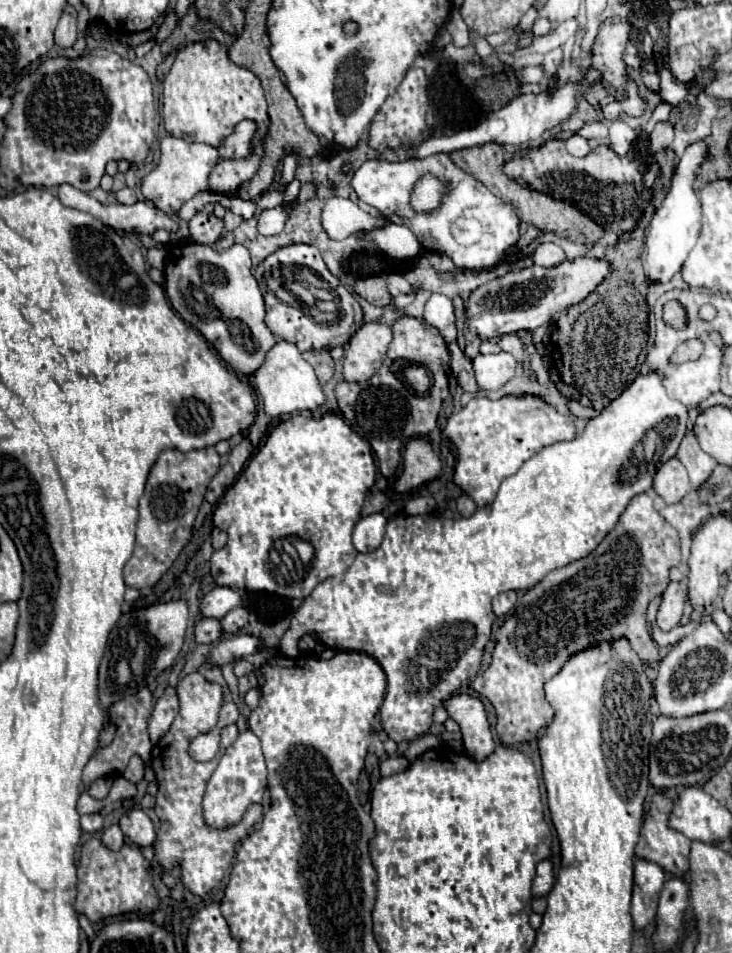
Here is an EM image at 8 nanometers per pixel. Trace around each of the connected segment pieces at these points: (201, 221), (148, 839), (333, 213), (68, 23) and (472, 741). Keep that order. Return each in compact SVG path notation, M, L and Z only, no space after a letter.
M199 211L189 221L191 239L195 239L197 243L213 245L213 241L219 239L221 231L223 231L223 219L219 219L215 213L203 213L203 211Z
M131 809L131 813L123 815L119 821L119 827L135 845L147 847L147 845L153 845L155 841L155 827L141 809Z
M331 197L321 213L323 229L331 239L345 239L357 231L365 231L377 223L377 217L361 211L357 203L343 197Z
M63 13L57 29L55 29L55 43L61 47L71 47L77 39L77 19L69 13Z
M459 693L449 701L447 711L451 719L455 719L461 727L467 755L471 755L475 761L481 761L489 753L493 753L495 743L487 721L485 705L479 697L469 693Z

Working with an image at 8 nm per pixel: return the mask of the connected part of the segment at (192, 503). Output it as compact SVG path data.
M215 447L193 449L187 453L169 449L159 455L151 467L145 493L139 499L139 521L137 521L137 543L133 557L125 565L125 583L133 589L153 587L179 557L183 547L193 535L193 523L203 503L205 491L219 471L221 457Z

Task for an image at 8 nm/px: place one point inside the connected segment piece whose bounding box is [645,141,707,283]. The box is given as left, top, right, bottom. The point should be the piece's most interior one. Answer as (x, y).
(674, 228)

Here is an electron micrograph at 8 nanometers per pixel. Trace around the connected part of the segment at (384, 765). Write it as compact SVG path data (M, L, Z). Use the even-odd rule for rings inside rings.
M391 755L391 757L387 757L385 761L381 761L379 771L381 771L381 777L389 777L389 775L393 775L393 773L397 773L397 771L403 771L407 765L409 765L409 761L407 761L405 757Z

